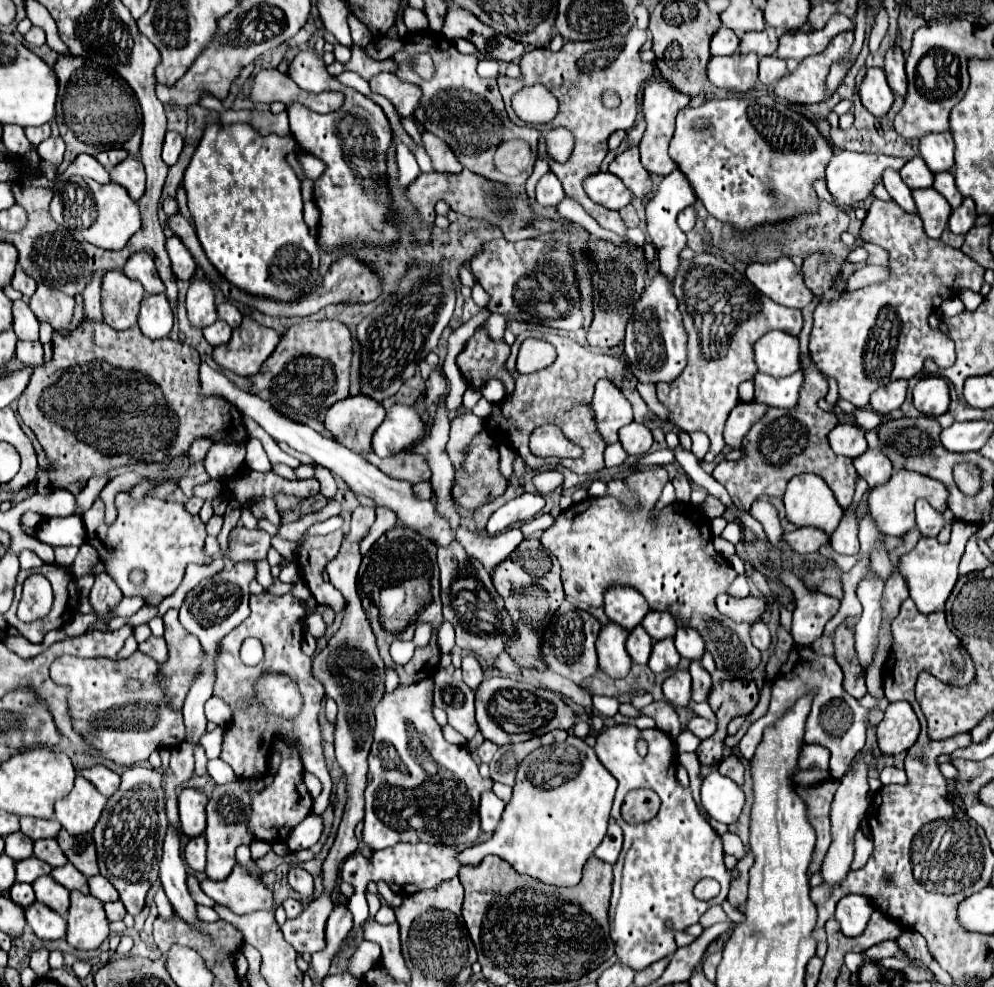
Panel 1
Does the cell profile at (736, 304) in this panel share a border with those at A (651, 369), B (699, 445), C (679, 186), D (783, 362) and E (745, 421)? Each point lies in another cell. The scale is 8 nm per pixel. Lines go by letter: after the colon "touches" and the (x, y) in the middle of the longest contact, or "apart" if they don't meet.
A: touches (685, 334)
B: touches (707, 436)
C: touches (675, 269)
D: touches (763, 335)
E: touches (725, 423)

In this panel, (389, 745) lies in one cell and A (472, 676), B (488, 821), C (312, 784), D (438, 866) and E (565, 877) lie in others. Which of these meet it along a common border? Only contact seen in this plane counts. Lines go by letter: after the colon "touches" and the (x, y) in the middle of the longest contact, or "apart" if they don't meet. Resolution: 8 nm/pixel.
A: apart
B: touches (478, 808)
C: apart
D: touches (418, 842)
E: touches (472, 844)

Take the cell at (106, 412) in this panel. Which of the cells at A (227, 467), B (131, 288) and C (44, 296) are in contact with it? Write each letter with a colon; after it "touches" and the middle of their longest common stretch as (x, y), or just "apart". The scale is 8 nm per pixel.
A: touches (230, 441)
B: touches (115, 329)
C: touches (60, 332)

